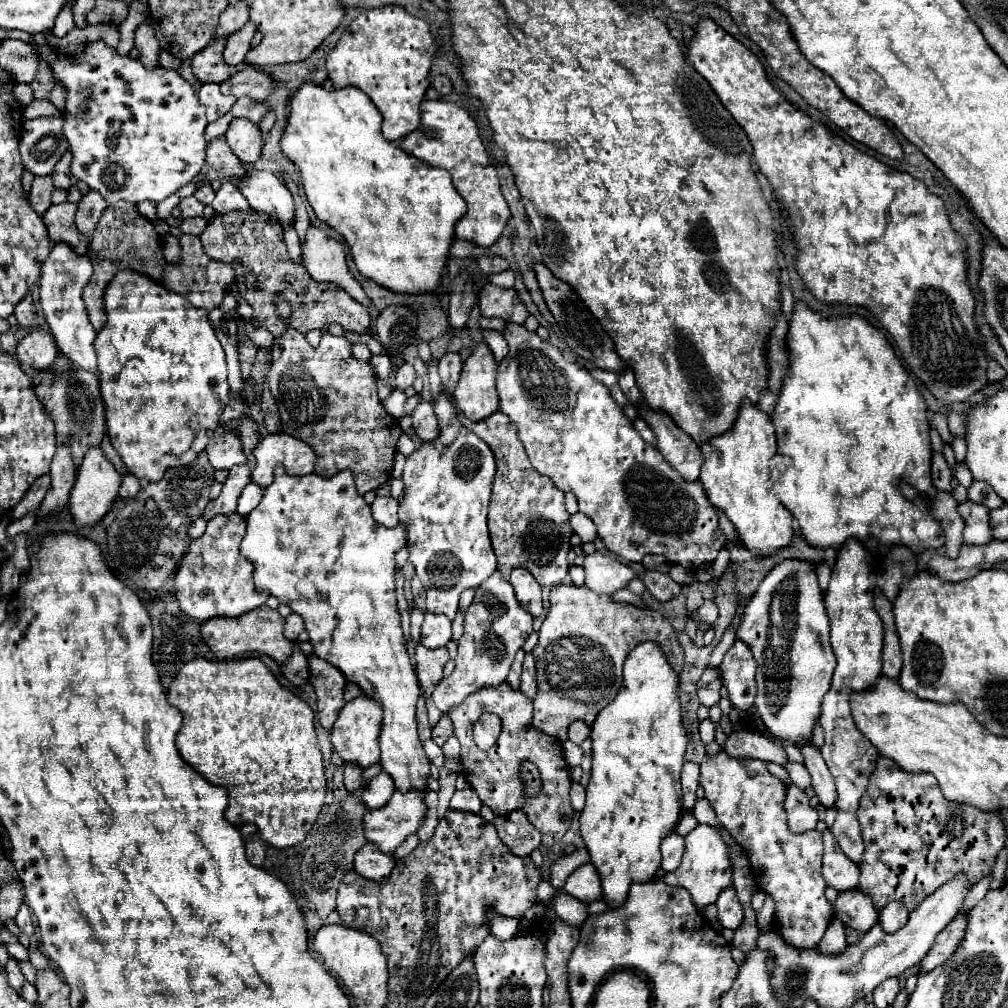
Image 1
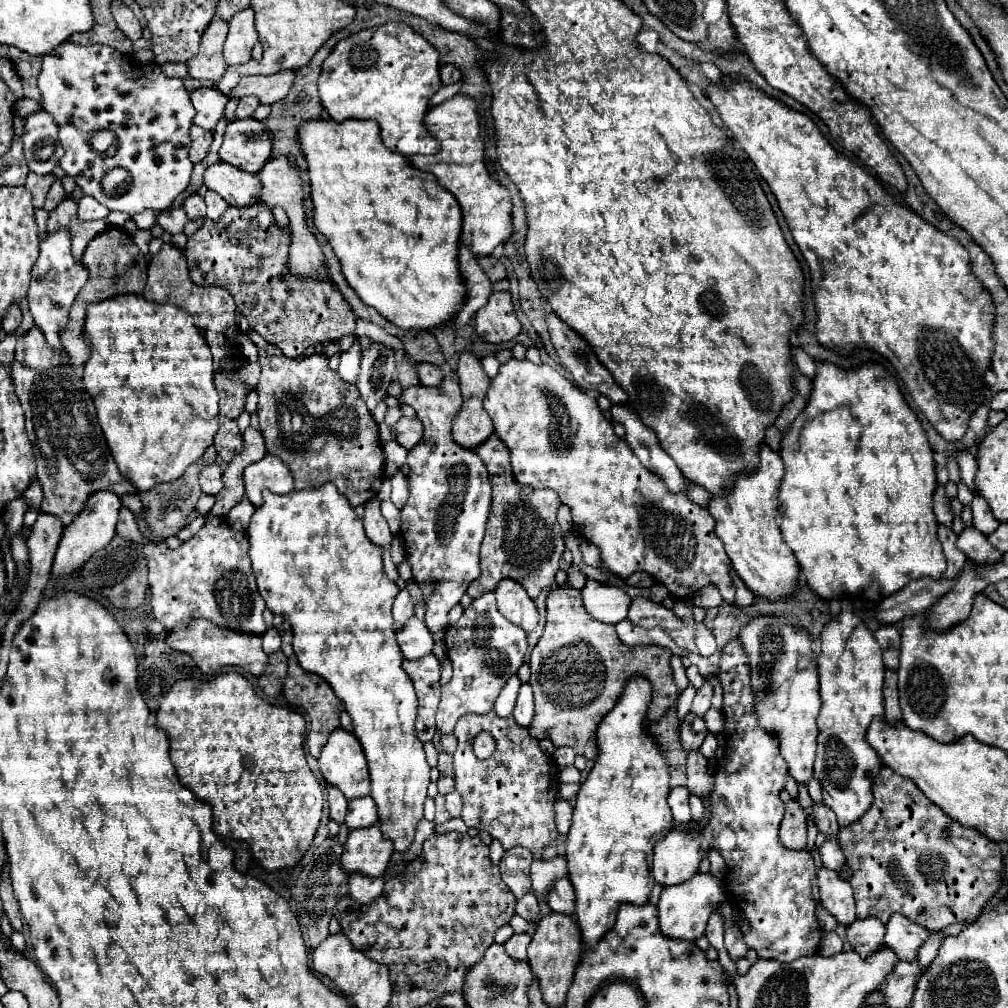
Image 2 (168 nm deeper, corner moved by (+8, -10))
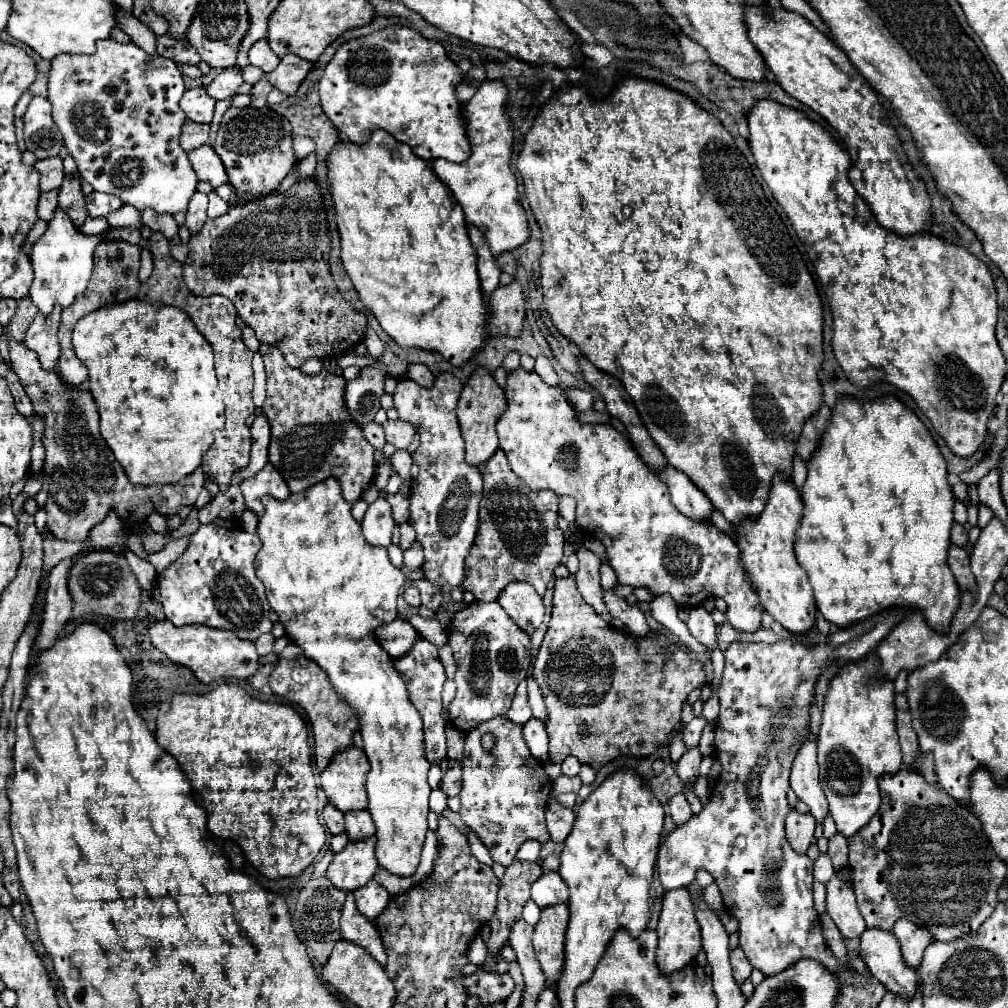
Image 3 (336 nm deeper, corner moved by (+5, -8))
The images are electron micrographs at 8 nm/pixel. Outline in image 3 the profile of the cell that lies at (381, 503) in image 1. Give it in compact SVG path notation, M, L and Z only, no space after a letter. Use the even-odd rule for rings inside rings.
M378 497L378 499L368 507L368 511L366 511L366 515L364 515L364 521L362 521L364 539L366 539L370 545L376 545L376 547L390 547L394 527L396 527L396 523L394 523L394 519L392 519L388 501L382 499L382 497Z

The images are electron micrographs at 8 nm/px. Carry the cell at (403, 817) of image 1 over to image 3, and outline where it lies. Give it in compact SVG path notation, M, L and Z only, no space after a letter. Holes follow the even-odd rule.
M374 837L348 843L344 851L334 855L326 871L332 887L340 891L356 891L374 877L378 869L378 861L374 857L374 843Z

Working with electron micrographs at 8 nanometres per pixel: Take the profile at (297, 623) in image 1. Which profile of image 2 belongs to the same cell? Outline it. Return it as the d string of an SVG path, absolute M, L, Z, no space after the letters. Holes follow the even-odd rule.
M271 627L265 635L263 635L263 651L267 653L267 655L271 655L271 653L275 653L275 651L279 651L281 649L281 635L279 635L279 631L275 629L275 627Z

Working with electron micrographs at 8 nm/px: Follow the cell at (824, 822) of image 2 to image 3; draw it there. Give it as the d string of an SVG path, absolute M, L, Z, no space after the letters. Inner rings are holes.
M836 833L828 843L828 855L834 863L836 875L840 873L840 869L846 869L848 867L848 841L846 841L846 837Z

